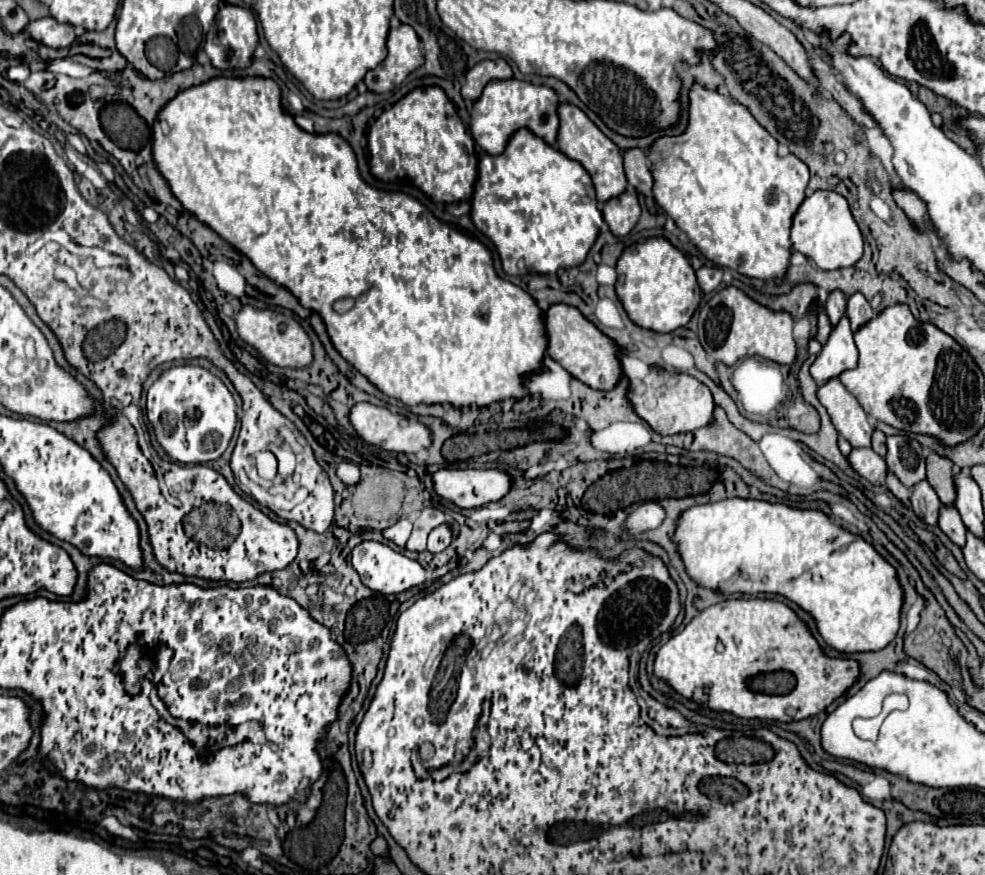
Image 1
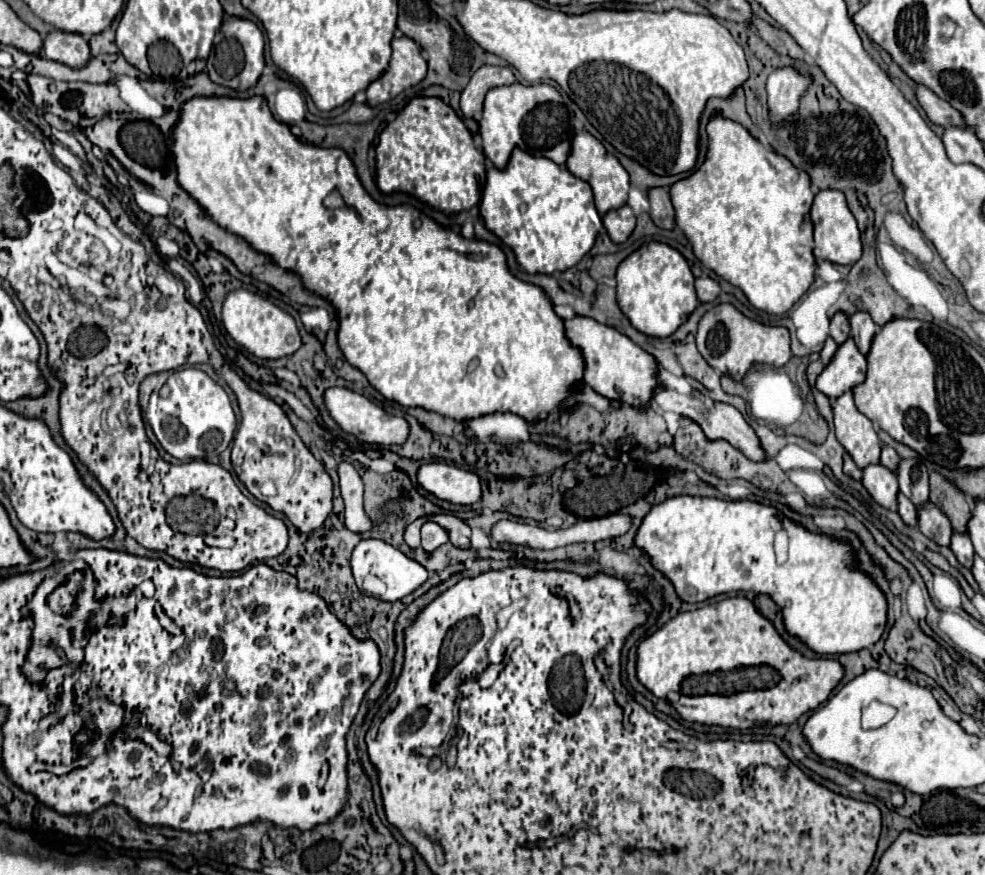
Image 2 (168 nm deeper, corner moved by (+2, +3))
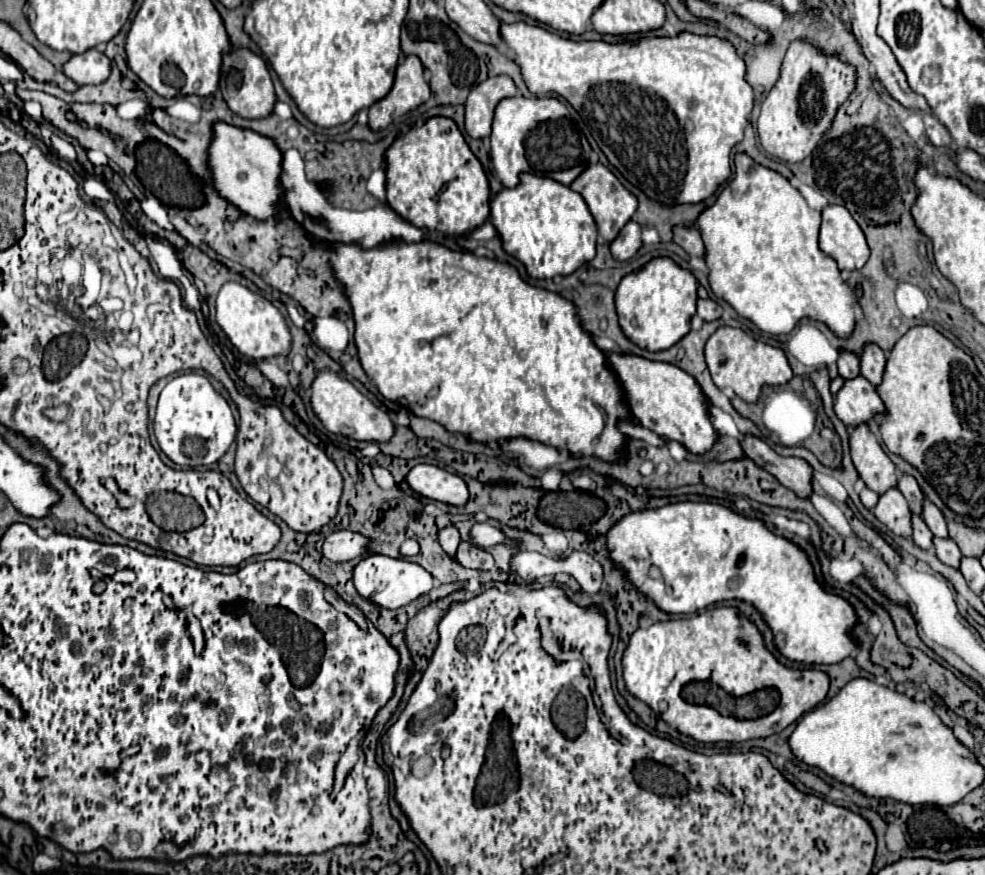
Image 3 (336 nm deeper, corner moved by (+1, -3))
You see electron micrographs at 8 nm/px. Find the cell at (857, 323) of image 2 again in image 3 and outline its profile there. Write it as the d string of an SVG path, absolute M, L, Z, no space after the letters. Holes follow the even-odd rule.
M868 345L860 357L860 373L876 387L882 383L882 373L886 369L886 355L878 345Z

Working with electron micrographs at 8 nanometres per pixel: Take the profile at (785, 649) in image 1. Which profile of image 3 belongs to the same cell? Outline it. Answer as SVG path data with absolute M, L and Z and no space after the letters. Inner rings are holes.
M714 607L698 613L696 617L682 617L682 619L668 619L668 621L658 621L650 625L648 629L638 629L630 635L630 641L626 645L626 651L622 655L622 675L626 683L626 691L634 695L636 699L644 701L650 705L654 711L660 713L664 723L668 723L672 729L676 729L682 735L688 735L696 741L702 743L718 743L718 741L728 741L728 743L740 743L748 739L758 739L758 737L768 737L774 733L780 733L786 729L790 723L800 719L804 713L814 709L818 703L824 701L828 693L828 675L816 669L788 669L782 663L774 659L774 655L764 647L760 631L750 623L736 607ZM694 681L712 681L718 687L722 687L730 695L746 695L754 693L758 689L766 687L776 687L780 693L780 703L778 707L758 719L736 719L736 717L722 717L716 709L708 705L694 705L682 699L682 689L688 683Z

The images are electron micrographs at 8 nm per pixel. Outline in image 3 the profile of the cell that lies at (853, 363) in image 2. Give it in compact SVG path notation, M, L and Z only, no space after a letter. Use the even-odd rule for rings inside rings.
M858 375L850 381L844 381L844 387L836 395L834 411L846 427L854 429L864 423L870 425L876 415L886 413L886 407L878 397L874 385L862 375Z

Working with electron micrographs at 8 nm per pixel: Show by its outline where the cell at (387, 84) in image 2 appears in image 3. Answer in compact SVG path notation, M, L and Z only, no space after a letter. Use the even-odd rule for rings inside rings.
M410 55L398 65L392 91L368 109L370 129L372 131L386 129L396 117L414 111L428 97L430 97L430 87L424 79L424 67L418 61L418 57Z

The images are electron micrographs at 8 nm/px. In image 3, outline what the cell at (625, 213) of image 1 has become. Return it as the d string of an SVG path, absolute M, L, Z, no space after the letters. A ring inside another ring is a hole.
M630 221L622 231L620 235L610 243L610 249L612 249L612 257L616 261L628 261L630 257L636 255L636 251L642 247L642 237L640 237L642 229L636 221Z

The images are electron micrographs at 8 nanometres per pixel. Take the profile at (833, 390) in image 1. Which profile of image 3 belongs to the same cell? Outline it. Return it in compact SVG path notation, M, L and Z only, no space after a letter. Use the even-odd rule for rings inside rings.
M868 425L850 429L850 451L860 479L868 485L868 489L882 495L888 489L898 487L896 467Z

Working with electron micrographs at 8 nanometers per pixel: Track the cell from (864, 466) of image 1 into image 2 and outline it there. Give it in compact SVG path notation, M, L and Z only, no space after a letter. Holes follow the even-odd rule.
M873 463L869 467L865 467L863 471L863 485L869 491L869 495L885 507L897 507L897 493L899 493L899 485L897 485L897 477L893 471L889 471L887 467L883 467L881 463Z

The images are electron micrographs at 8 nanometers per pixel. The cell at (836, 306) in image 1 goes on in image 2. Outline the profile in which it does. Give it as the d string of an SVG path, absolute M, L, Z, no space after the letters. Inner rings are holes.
M837 311L833 317L831 317L831 337L835 339L835 343L843 343L847 337L849 337L849 317L843 313L843 311Z

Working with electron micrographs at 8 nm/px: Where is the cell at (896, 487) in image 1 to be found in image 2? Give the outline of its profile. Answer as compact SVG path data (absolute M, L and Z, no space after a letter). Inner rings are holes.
M897 495L897 511L903 517L903 521L907 525L915 525L917 523L917 509L913 507L913 503L909 503L909 499L905 499L905 495Z

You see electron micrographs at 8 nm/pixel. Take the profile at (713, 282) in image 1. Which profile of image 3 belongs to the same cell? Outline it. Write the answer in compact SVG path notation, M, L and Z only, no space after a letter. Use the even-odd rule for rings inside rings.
M698 299L698 315L704 321L716 321L722 315L722 307L712 299Z

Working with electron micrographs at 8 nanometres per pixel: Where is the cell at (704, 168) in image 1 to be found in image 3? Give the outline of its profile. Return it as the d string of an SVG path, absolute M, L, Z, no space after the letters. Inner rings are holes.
M746 153L736 155L734 179L726 183L716 203L700 215L696 225L706 243L710 287L714 295L730 303L740 317L752 321L760 331L770 335L788 335L800 319L812 319L824 323L840 339L852 337L860 311L862 287L844 281L836 261L820 251L820 213L808 207L802 193L792 187L786 177L758 165Z

